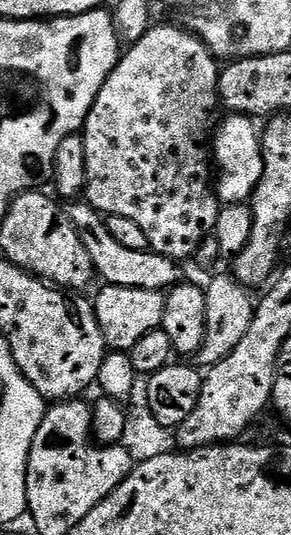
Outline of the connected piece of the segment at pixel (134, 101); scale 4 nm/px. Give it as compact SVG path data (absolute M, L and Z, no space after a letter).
M160 24L149 28L148 33L143 36L134 45L131 45L121 55L116 69L110 74L110 78L106 78L106 82L102 86L102 90L98 94L98 98L94 102L94 106L90 110L90 114L86 118L82 129L82 135L86 142L86 200L93 206L101 206L100 204L124 204L122 215L130 218L130 222L134 222L142 230L142 234L146 234L146 238L150 242L151 251L162 254L166 258L177 262L185 262L204 244L204 239L211 237L216 230L218 222L218 214L222 207L220 197L216 195L214 187L214 157L210 147L210 141L214 136L214 120L212 124L212 115L215 114L216 108L220 104L220 70L221 65L218 63L217 57L212 55L203 40L196 35L195 31L184 28L175 28L172 24Z

